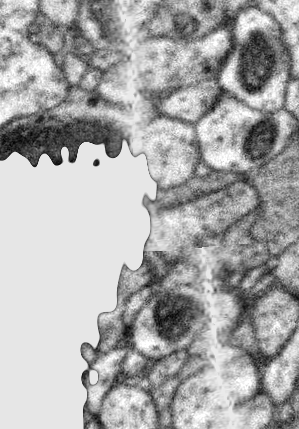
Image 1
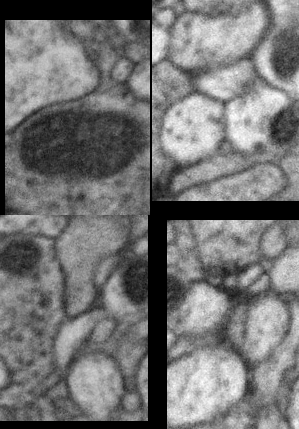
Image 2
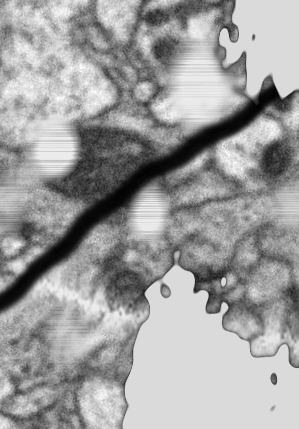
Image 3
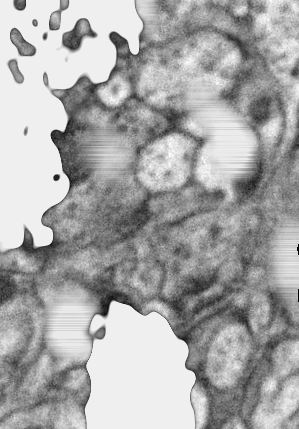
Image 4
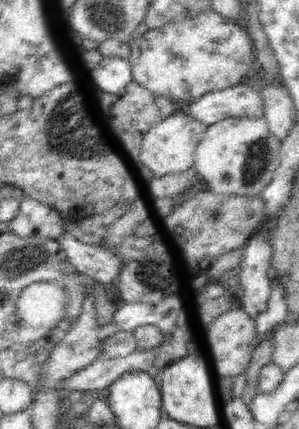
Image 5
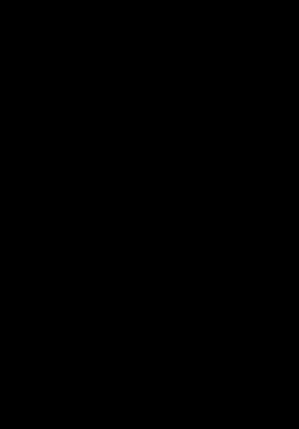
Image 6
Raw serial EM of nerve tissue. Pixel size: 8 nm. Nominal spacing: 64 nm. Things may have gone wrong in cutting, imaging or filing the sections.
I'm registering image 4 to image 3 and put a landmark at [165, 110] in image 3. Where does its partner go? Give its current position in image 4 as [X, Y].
[111, 92]

